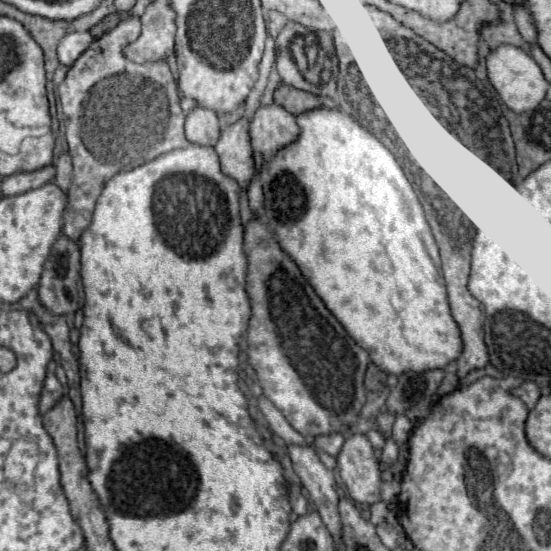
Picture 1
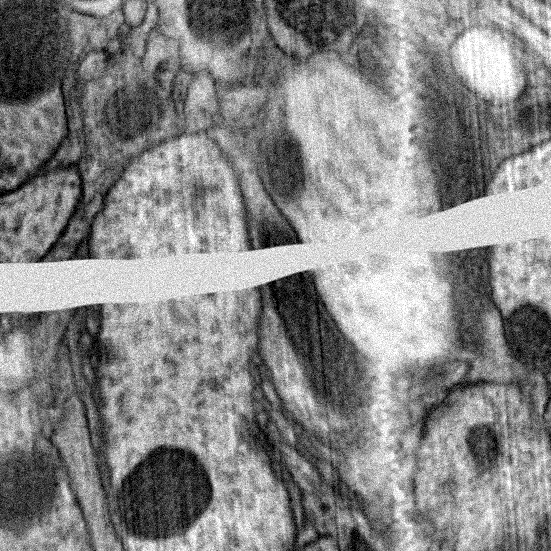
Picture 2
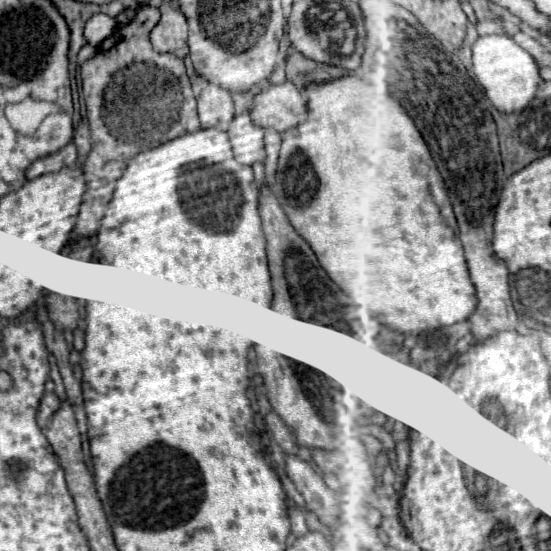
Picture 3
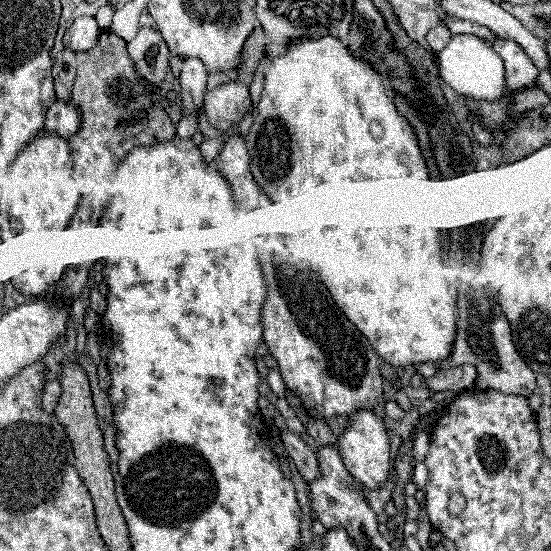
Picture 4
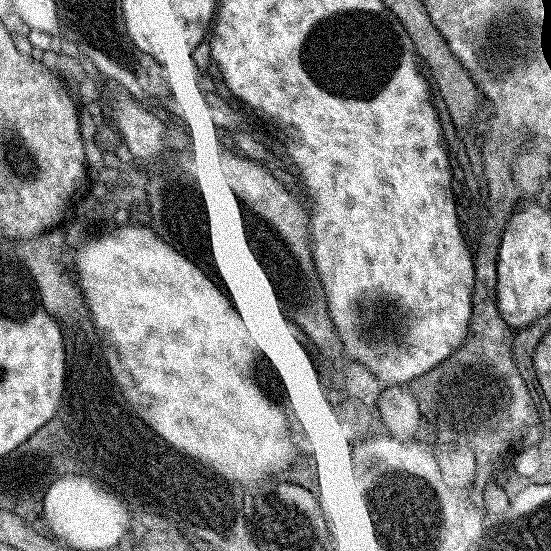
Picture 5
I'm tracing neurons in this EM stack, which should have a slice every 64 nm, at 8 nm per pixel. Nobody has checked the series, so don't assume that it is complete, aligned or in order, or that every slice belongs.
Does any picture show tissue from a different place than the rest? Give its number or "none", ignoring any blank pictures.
none

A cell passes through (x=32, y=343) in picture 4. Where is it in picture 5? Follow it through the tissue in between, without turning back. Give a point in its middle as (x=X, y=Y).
(x=531, y=171)

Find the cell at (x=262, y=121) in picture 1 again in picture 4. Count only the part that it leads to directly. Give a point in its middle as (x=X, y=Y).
(x=226, y=106)

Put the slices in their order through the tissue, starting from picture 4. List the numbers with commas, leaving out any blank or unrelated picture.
4, 2, 5, 3, 1

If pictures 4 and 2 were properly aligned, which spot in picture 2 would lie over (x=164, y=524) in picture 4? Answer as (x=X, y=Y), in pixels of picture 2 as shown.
(x=158, y=533)

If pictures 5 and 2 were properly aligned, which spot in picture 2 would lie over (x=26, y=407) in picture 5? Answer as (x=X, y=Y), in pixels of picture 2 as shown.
(x=528, y=176)

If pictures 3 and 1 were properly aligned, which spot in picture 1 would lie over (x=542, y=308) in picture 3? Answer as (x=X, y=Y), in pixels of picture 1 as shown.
(x=519, y=352)

